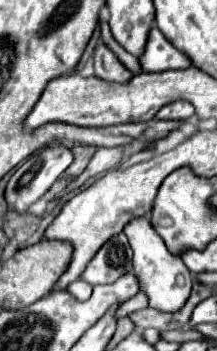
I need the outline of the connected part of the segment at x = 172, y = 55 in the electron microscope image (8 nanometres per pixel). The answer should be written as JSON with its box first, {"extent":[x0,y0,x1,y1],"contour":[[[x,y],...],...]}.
{"extent":[138,26,190,72],"contour":[[[156,26],[150,30],[146,50],[138,60],[140,60],[142,72],[164,72],[164,70],[190,66],[190,60],[186,58],[186,54],[176,50]]]}

